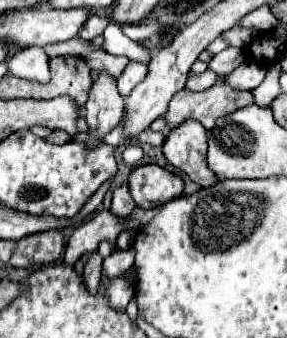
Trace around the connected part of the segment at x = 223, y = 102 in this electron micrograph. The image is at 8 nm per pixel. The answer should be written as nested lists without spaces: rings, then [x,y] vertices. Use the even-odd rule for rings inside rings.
[[[216,82],[212,88],[202,92],[190,92],[184,88],[176,92],[174,98],[170,100],[166,122],[168,122],[168,128],[172,128],[192,118],[192,120],[198,120],[206,130],[212,130],[216,118],[224,114],[232,114],[238,108],[244,108],[250,104],[254,104],[252,92],[236,90],[222,82]]]

